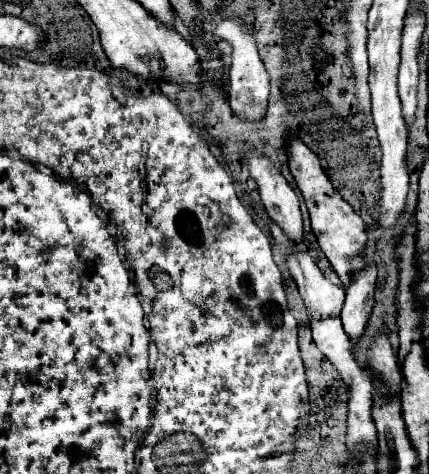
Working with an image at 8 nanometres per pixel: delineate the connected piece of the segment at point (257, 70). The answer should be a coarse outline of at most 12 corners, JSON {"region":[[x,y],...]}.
{"region":[[238,19],[214,35],[232,45],[228,103],[244,121],[262,121],[270,77],[254,35]]}

